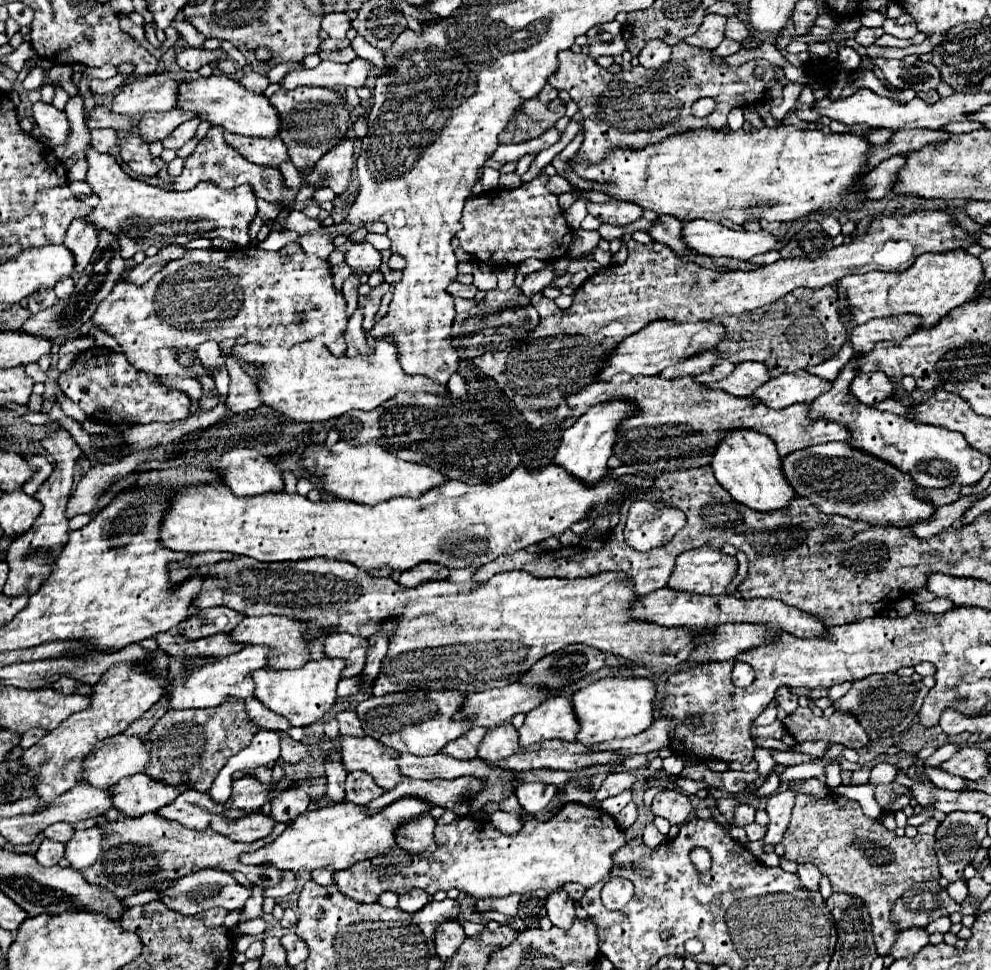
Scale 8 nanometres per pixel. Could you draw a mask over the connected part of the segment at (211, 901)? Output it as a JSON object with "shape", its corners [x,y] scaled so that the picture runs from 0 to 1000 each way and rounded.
{"shape":[[[205,896],[193,902],[187,902],[185,906],[179,906],[177,910],[173,910],[173,914],[160,919],[162,927],[173,939],[179,939],[183,943],[199,943],[203,939],[215,937],[215,935],[225,935],[229,939],[235,937],[245,937],[247,929],[253,925],[253,916],[247,916],[245,912],[241,912],[233,900],[229,898],[221,898],[221,896]]]}

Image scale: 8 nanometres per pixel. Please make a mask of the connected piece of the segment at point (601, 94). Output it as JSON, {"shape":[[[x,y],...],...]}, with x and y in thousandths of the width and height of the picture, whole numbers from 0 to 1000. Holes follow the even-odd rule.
{"shape":[[[683,44],[679,46],[675,69],[651,71],[643,67],[637,73],[627,73],[623,77],[604,69],[594,57],[572,51],[564,55],[564,73],[556,77],[554,88],[572,94],[576,102],[582,104],[588,119],[590,145],[578,166],[602,168],[621,152],[647,154],[679,137],[711,129],[734,133],[734,116],[742,110],[754,110],[756,104],[762,106],[762,98],[768,98],[778,81],[782,81],[782,67],[770,61],[754,63],[750,67],[734,67],[730,59],[719,57],[717,53]],[[764,67],[772,71],[770,81],[760,79]],[[707,100],[717,100],[724,106],[713,123],[699,121],[697,116],[697,108]]]}

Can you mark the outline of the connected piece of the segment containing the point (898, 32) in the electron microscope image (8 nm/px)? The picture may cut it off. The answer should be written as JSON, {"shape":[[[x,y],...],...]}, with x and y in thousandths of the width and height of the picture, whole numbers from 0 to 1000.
{"shape":[[[909,15],[907,20],[895,20],[895,22],[891,24],[891,30],[893,30],[893,34],[903,36],[903,38],[907,38],[907,40],[917,40],[917,38],[921,38],[921,36],[925,34],[925,28],[923,28],[921,22],[911,24],[911,15]]]}

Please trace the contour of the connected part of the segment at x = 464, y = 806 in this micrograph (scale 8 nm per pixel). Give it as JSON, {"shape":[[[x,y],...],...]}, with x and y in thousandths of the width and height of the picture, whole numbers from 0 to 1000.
{"shape":[[[463,801],[457,805],[449,803],[435,803],[435,805],[425,805],[425,803],[407,803],[403,805],[395,815],[388,815],[382,824],[376,824],[374,828],[368,830],[372,840],[382,838],[391,830],[407,824],[407,822],[421,822],[427,824],[435,832],[447,832],[455,834],[461,842],[467,842],[473,838],[473,828],[469,818],[485,818],[487,815],[487,805],[479,801]]]}

